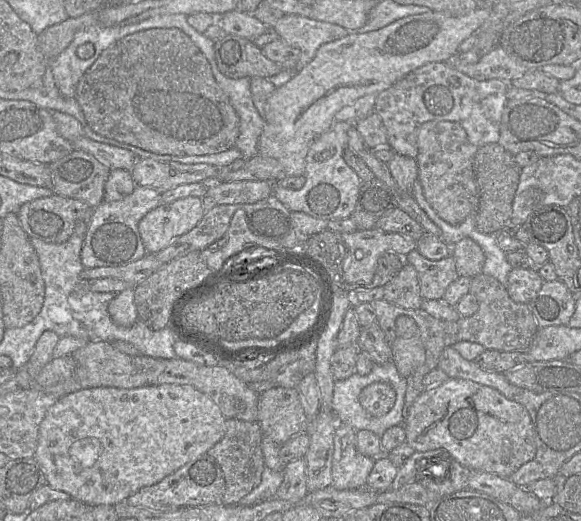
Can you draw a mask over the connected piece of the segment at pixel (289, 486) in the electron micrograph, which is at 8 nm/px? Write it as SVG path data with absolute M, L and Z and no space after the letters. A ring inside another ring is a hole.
M305 458L296 459L285 465L283 483L275 497L290 502L299 502L308 494L307 463Z

